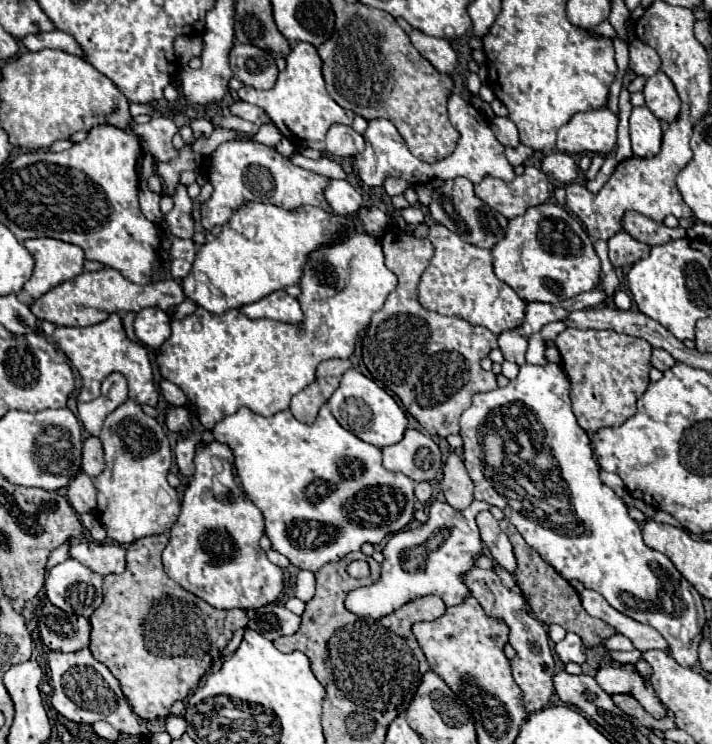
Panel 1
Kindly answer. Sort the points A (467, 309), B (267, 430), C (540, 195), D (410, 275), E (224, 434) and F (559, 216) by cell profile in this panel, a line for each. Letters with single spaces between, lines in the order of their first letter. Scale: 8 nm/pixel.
A
B E
C
D
F

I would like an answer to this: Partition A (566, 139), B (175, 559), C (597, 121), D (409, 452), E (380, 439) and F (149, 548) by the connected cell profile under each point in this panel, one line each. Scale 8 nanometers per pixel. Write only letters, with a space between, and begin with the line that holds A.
A C
B
D
E
F

